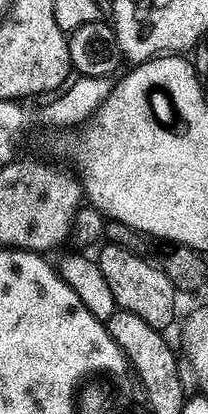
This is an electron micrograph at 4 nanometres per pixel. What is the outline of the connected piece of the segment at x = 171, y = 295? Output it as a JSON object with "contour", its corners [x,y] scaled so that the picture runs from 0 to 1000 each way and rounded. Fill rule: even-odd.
{"contour":[[[500,587],[476,601],[481,652],[548,713],[563,746],[601,746],[625,751],[625,761],[663,761],[663,771],[702,771],[721,790],[774,800],[803,797],[803,785],[846,766],[856,700],[817,684],[784,647],[764,638],[726,640],[702,626],[707,618],[630,611],[620,601],[591,601],[577,592]]]}

